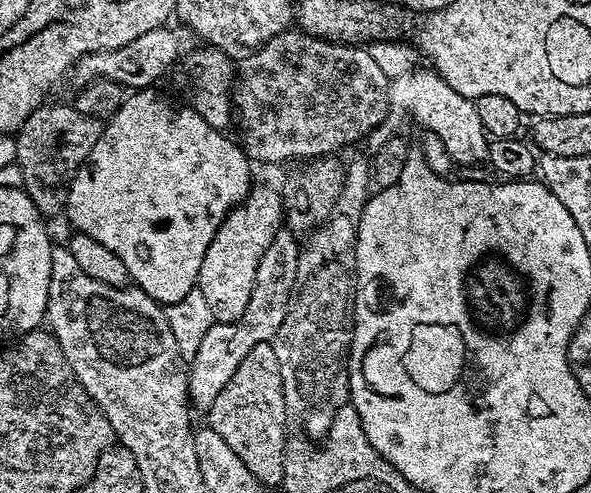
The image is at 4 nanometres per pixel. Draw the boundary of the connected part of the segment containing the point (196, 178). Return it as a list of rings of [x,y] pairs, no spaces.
[[[150,87],[130,92],[126,96],[125,102],[119,107],[117,114],[108,118],[95,147],[91,147],[91,155],[79,167],[79,171],[71,183],[67,218],[69,217],[70,223],[74,225],[72,228],[76,232],[91,235],[91,239],[99,239],[99,243],[103,243],[103,247],[115,251],[115,255],[119,255],[119,259],[123,259],[123,264],[127,266],[130,282],[136,288],[144,291],[146,295],[152,297],[154,301],[166,306],[179,303],[179,299],[183,299],[195,288],[199,267],[203,263],[203,255],[207,255],[207,247],[211,247],[211,239],[215,239],[226,215],[242,204],[249,195],[251,188],[249,165],[251,166],[251,161],[244,148],[234,138],[233,142],[231,138],[225,137],[229,135],[226,135],[222,130],[211,127],[194,109],[188,107],[176,109],[163,94],[156,93],[157,91],[156,88]]]

